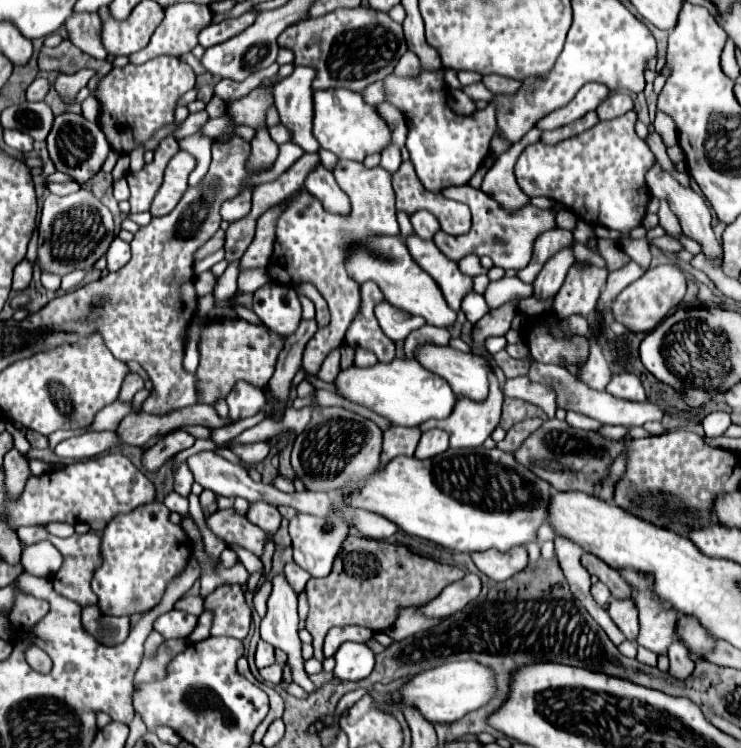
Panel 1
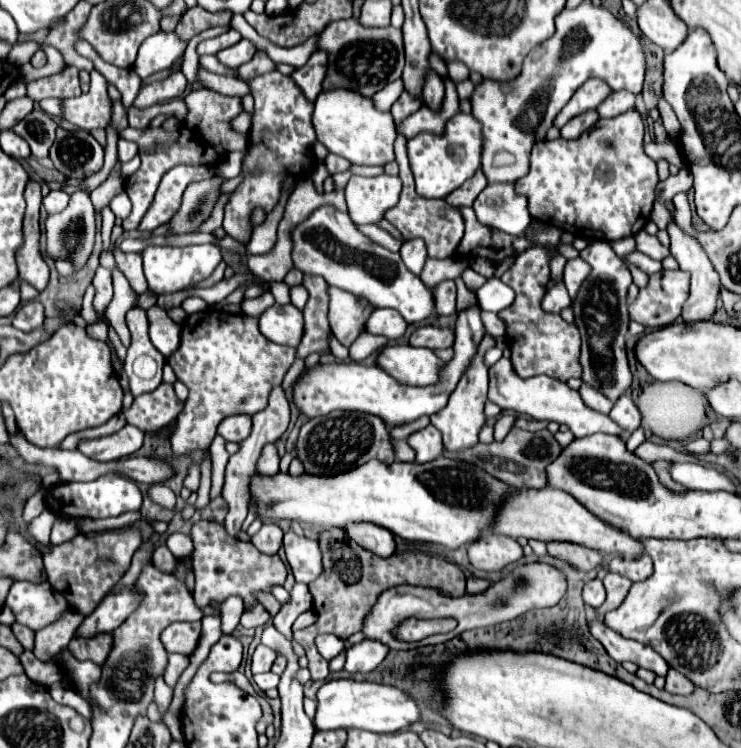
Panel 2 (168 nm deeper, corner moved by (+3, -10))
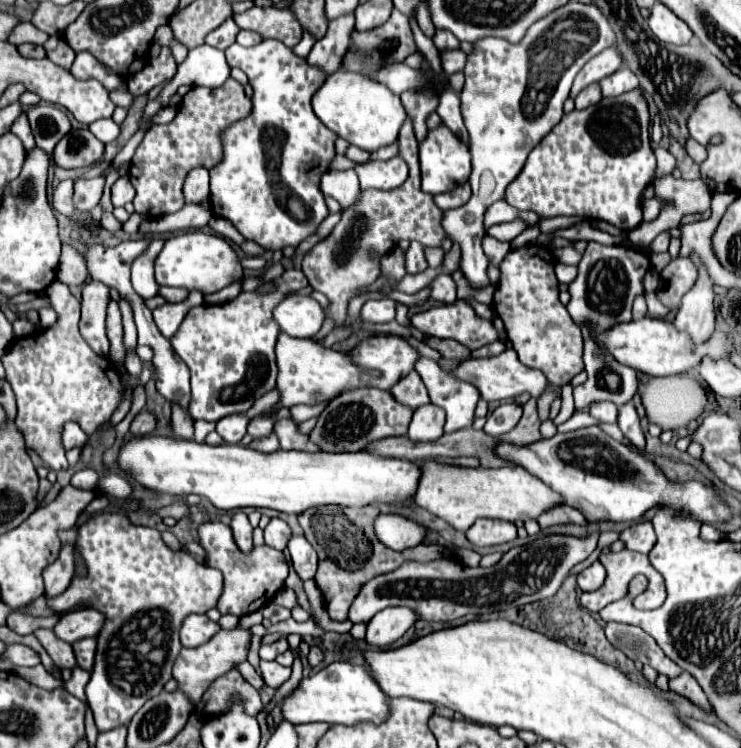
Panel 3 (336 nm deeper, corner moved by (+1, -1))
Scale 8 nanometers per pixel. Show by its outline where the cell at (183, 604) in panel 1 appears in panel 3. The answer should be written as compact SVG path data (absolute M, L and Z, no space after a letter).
M101 511L101 515L93 515L77 529L75 549L79 551L87 575L73 575L65 593L55 599L49 599L49 607L57 613L65 613L79 603L85 603L89 609L97 609L105 615L103 629L97 635L97 653L95 665L91 671L91 679L85 687L87 701L93 709L95 723L99 731L109 731L113 727L125 725L131 717L143 707L143 703L163 691L163 685L173 677L173 663L183 649L179 639L181 623L191 613L207 613L217 605L217 599L223 591L223 575L221 571L197 563L195 557L185 551L173 551L163 543L161 533L151 527L133 525L125 513L109 513Z

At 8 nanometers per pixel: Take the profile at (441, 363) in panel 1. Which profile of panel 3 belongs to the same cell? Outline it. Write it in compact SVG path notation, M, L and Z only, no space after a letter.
M371 335L359 341L357 347L349 351L349 357L357 367L365 367L365 371L377 371L377 379L369 383L369 387L391 389L393 383L403 379L409 371L413 371L419 353L397 335Z

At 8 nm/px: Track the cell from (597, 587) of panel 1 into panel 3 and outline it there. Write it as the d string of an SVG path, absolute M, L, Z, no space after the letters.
M595 561L577 575L577 587L581 591L595 591L597 587L603 585L603 581L605 581L605 567L599 561Z

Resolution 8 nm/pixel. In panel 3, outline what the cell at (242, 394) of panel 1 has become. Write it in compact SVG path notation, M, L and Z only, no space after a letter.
M229 415L217 421L217 433L225 443L239 443L247 433L249 419L245 415Z

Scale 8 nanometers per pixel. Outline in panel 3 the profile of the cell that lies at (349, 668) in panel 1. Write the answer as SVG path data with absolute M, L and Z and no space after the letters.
M389 607L379 611L367 625L367 641L375 647L385 647L397 641L415 621L417 613L409 611L409 607Z

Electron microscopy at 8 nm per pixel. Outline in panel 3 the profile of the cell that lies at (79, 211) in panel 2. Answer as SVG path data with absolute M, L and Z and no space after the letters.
M93 177L93 179L77 179L75 181L75 205L79 211L91 211L97 207L101 195L103 195L105 177Z

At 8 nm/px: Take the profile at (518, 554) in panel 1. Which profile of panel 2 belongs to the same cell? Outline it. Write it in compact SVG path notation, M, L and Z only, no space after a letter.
M487 534L483 540L467 546L469 562L481 572L501 572L505 566L517 562L523 556L523 548L517 540L499 534Z

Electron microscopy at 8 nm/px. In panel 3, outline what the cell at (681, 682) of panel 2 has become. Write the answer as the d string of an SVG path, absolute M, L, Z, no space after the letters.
M683 673L683 675L675 677L675 679L671 679L671 681L669 681L669 689L675 691L677 695L681 695L681 697L687 697L691 703L695 703L695 705L697 705L699 709L703 709L705 713L711 713L711 709L707 707L709 701L707 701L703 689L699 687L699 683L697 683L689 673Z

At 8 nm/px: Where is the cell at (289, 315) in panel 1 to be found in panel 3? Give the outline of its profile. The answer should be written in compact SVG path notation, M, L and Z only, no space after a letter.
M305 295L287 297L275 307L273 315L281 331L291 337L313 337L325 321L325 309Z

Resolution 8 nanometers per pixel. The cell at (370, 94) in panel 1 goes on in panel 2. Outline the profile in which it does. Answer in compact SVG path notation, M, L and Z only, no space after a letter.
M395 80L395 82L387 84L383 90L379 90L379 92L373 96L375 106L377 106L381 112L389 112L389 110L391 110L391 104L395 104L395 100L401 96L401 90L403 90L403 82L401 82L401 80Z

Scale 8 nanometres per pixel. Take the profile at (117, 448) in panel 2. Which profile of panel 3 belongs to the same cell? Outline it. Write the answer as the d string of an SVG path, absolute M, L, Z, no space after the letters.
M141 411L135 415L133 423L131 423L131 435L147 435L155 429L157 425L157 417L151 411Z

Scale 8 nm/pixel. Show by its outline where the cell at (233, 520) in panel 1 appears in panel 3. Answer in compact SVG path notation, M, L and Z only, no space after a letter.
M205 523L205 525L201 525L199 527L199 537L201 537L201 545L207 551L205 563L209 567L219 569L225 577L225 589L223 589L223 595L217 603L217 609L221 611L221 615L231 613L231 615L241 617L241 615L253 613L253 611L257 611L263 605L273 601L273 597L283 587L285 577L289 573L285 557L283 557L281 551L263 545L263 547L255 547L251 551L251 555L243 555L237 549L235 541L233 541L231 529L223 523Z

